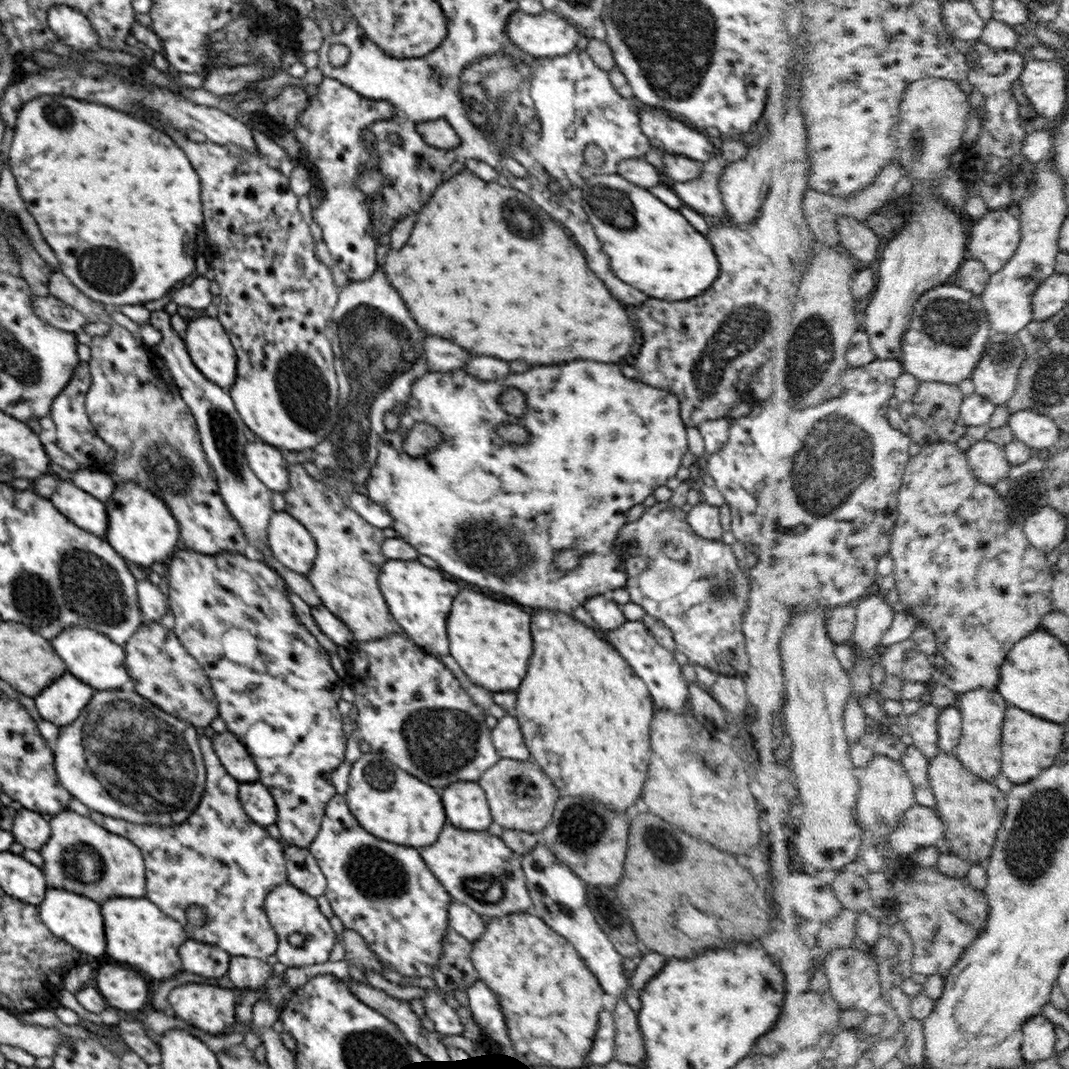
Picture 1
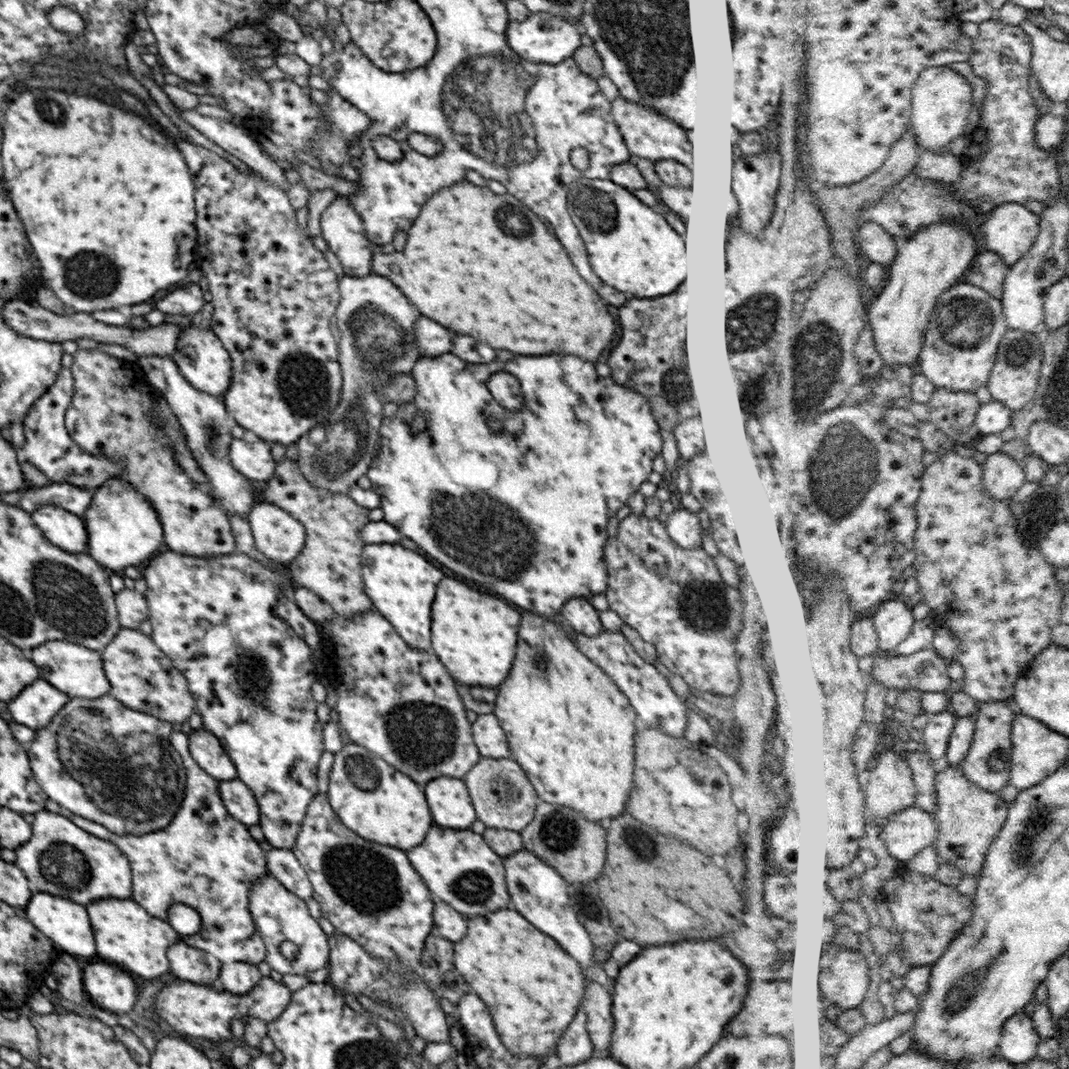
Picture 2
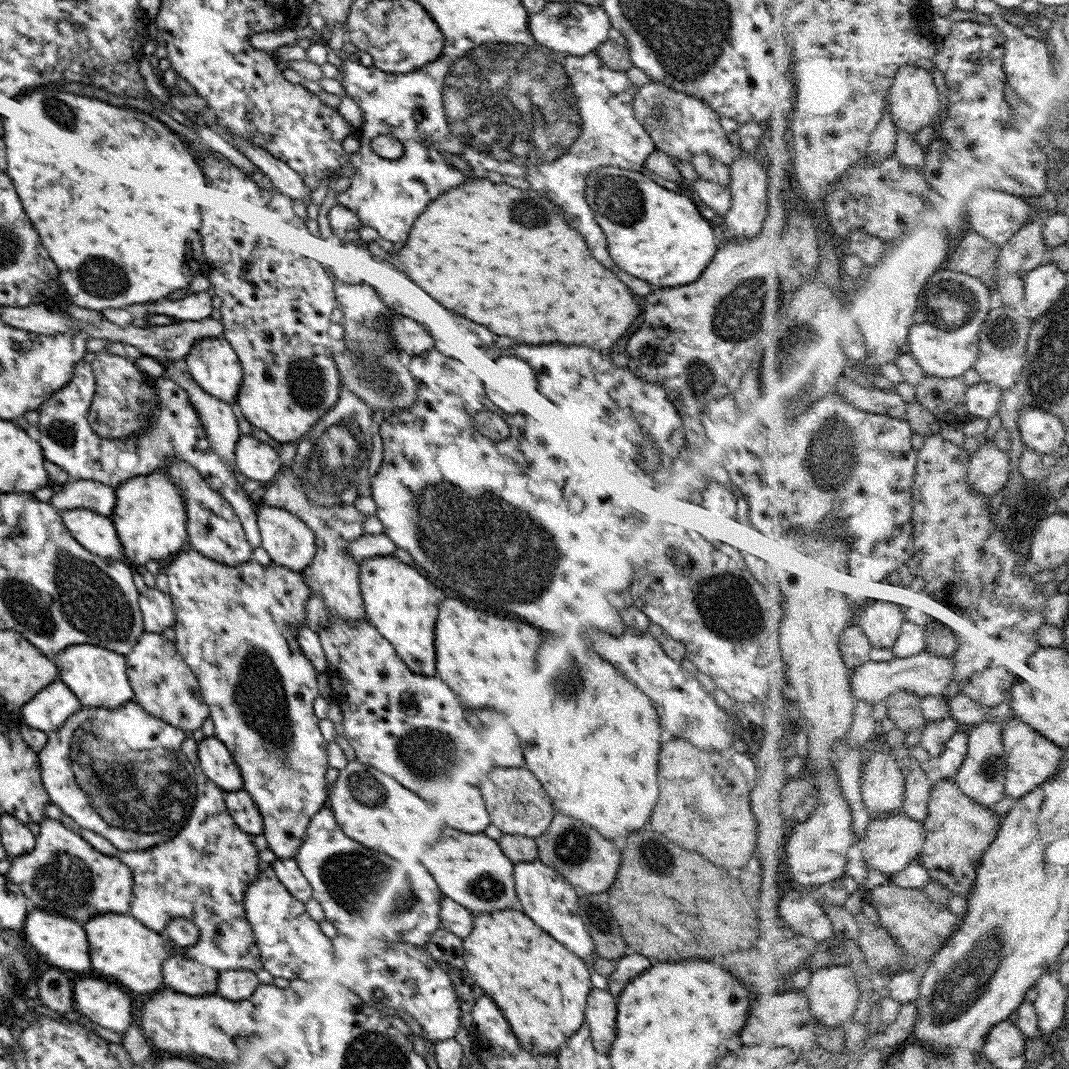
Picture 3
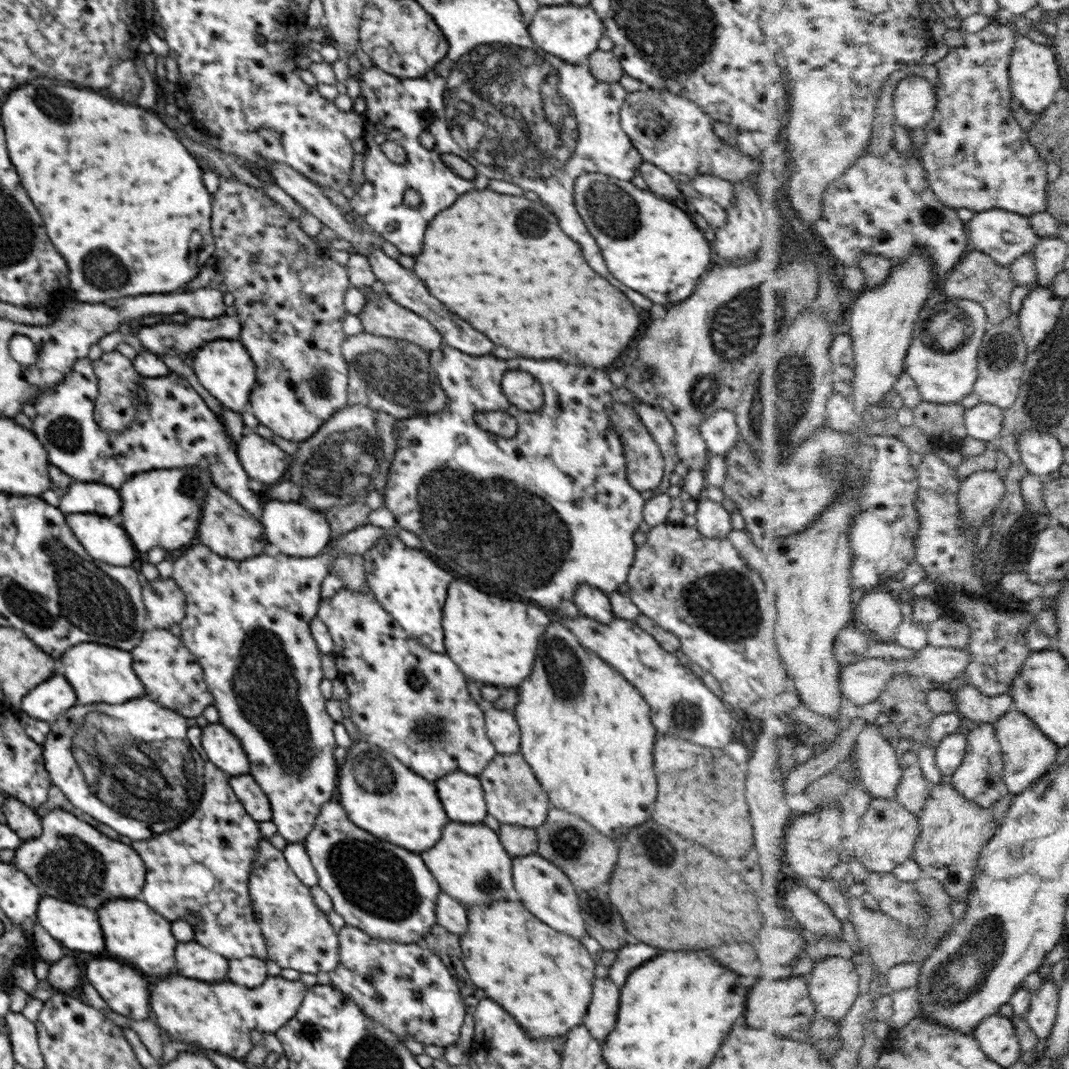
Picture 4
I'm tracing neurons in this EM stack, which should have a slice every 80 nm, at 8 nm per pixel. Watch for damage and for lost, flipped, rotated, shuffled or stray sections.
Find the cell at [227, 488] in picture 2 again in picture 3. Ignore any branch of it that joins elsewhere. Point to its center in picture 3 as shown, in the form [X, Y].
[223, 427]

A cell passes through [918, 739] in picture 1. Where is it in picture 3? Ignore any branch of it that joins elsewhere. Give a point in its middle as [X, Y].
[938, 733]

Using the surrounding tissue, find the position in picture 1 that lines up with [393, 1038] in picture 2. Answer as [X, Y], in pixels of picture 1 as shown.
[401, 1026]

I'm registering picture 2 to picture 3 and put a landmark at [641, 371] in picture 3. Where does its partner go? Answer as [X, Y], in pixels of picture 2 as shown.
[623, 386]

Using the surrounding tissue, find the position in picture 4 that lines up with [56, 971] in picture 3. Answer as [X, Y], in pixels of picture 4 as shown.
[70, 954]

